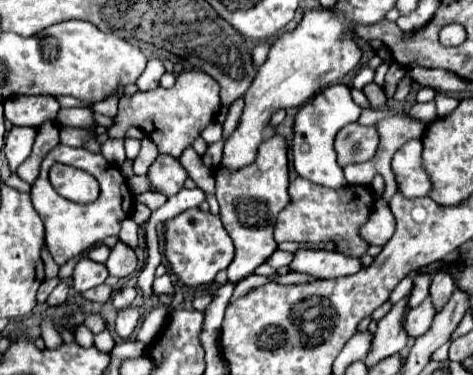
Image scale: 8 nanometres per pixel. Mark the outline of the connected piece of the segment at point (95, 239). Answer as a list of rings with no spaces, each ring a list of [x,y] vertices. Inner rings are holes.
[[[56,145],[44,157],[44,161],[40,165],[40,177],[32,185],[30,193],[32,193],[34,209],[38,211],[40,219],[44,221],[44,227],[46,227],[48,251],[52,253],[52,257],[58,265],[64,265],[68,259],[82,255],[90,247],[102,243],[106,237],[116,237],[120,231],[120,223],[130,215],[132,205],[134,205],[134,193],[130,191],[126,179],[122,177],[120,169],[116,165],[108,163],[102,153],[92,153],[88,149],[74,149],[74,147],[66,147],[66,145]],[[54,163],[64,163],[64,165],[72,165],[72,167],[88,167],[88,173],[94,175],[96,181],[100,183],[98,199],[92,203],[74,203],[74,201],[68,201],[62,195],[58,195],[48,181],[48,169]]]

